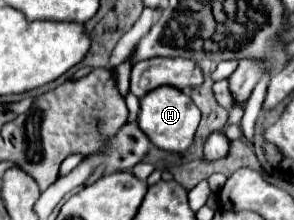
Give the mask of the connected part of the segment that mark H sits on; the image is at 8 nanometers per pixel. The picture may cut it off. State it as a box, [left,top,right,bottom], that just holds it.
[138,87,200,153]

